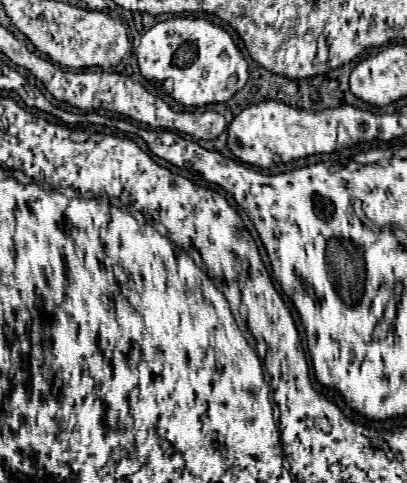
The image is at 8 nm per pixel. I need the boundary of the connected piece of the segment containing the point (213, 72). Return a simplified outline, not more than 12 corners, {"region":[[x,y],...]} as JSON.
{"region":[[168,18],[134,50],[174,100],[230,100],[248,80],[232,36],[204,18]]}

